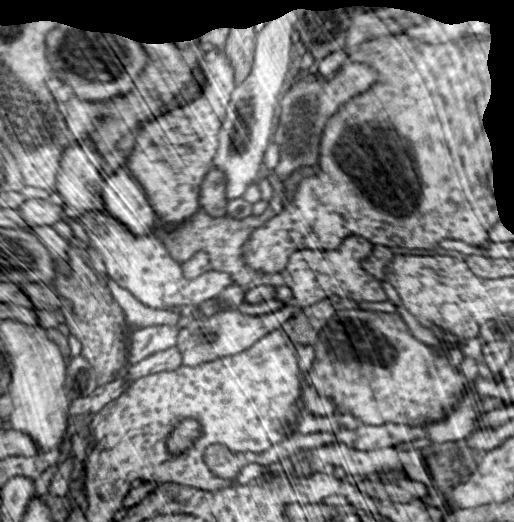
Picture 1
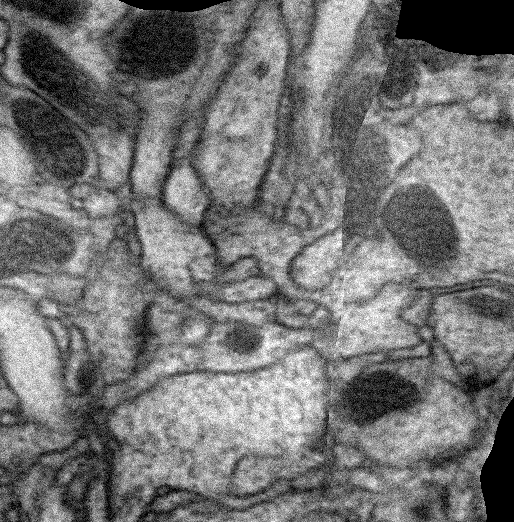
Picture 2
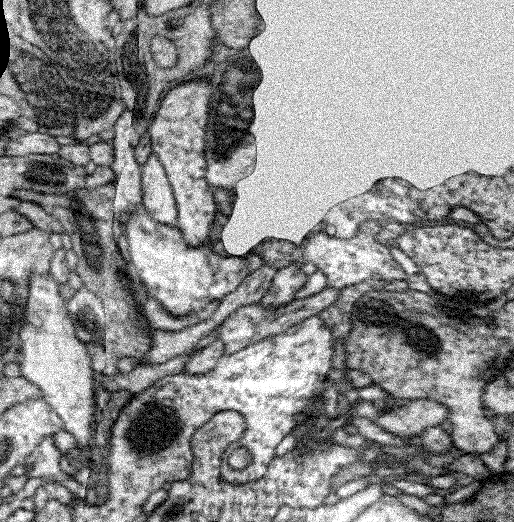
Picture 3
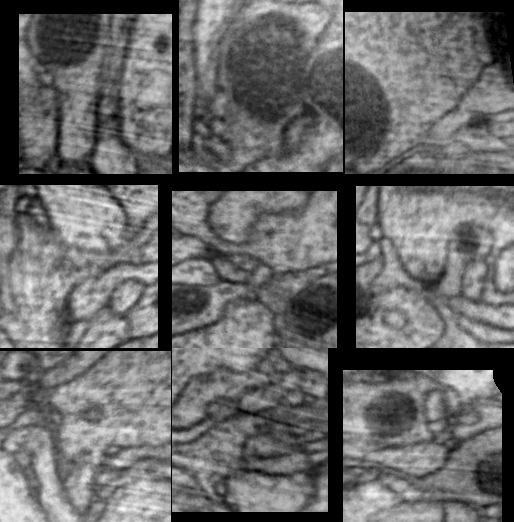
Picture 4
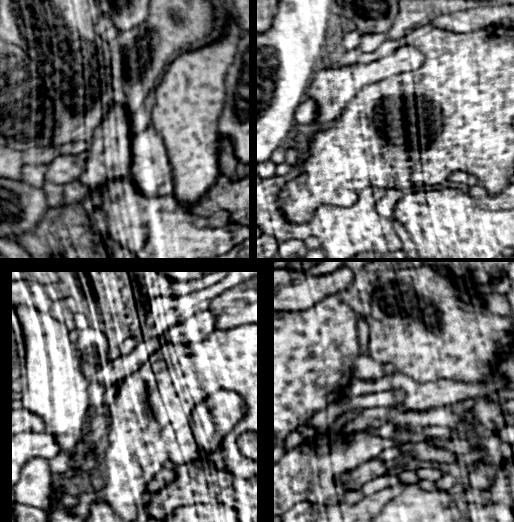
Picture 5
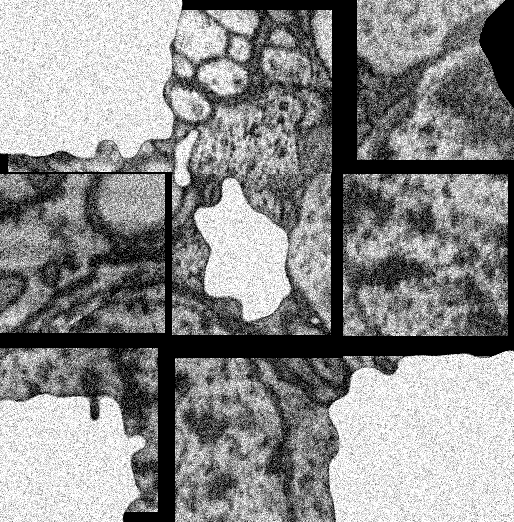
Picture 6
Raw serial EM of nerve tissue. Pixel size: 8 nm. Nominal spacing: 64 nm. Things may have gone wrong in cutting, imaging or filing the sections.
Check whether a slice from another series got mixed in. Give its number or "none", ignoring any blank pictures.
6

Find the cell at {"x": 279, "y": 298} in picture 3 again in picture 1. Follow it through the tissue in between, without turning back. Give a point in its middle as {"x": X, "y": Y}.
{"x": 259, "y": 295}

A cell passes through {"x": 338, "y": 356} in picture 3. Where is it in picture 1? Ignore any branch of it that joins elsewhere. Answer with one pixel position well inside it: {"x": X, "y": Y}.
{"x": 304, "y": 354}

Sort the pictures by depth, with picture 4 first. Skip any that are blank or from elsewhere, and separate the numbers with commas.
4, 2, 1, 5, 3

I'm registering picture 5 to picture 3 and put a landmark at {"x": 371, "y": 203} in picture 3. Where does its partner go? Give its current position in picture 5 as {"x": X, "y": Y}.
{"x": 369, "y": 173}

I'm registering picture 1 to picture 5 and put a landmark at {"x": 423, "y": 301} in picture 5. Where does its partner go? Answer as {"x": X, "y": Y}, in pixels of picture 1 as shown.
{"x": 384, "y": 345}

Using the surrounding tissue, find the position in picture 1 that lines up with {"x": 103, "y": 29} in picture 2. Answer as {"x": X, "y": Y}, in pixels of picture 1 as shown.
{"x": 37, "y": 39}

